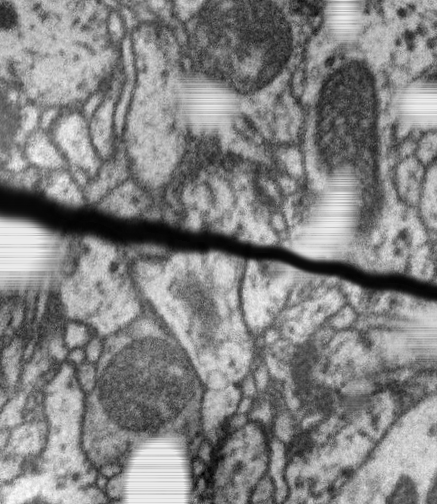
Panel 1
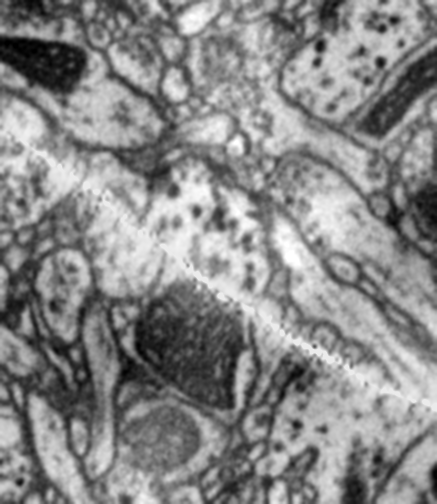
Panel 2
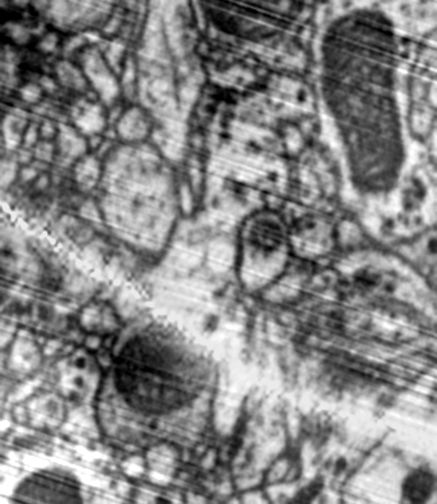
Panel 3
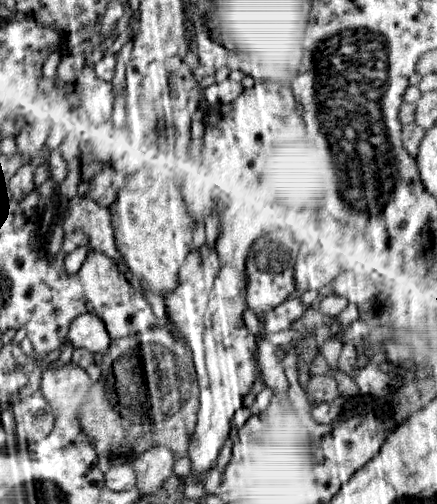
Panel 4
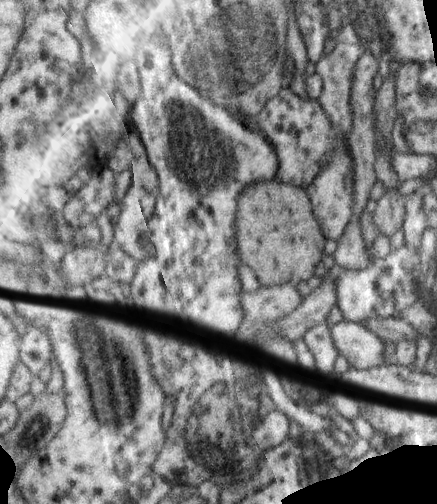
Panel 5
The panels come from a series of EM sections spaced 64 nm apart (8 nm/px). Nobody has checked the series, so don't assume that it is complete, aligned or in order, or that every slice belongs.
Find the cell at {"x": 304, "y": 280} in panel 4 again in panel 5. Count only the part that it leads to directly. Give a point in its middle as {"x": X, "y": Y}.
{"x": 81, "y": 263}

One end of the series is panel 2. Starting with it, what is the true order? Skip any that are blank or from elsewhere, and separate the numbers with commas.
2, 5, 1, 3, 4

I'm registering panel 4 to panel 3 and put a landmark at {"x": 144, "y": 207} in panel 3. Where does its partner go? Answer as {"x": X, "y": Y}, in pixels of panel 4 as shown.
{"x": 156, "y": 230}

